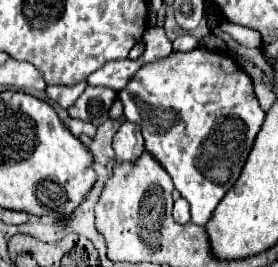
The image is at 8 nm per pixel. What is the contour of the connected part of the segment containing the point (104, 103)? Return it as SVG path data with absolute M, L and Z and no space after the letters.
M88 85L86 91L76 99L72 107L68 107L68 115L72 119L82 119L92 125L102 125L108 121L108 111L114 103L116 91L110 87L94 87Z

